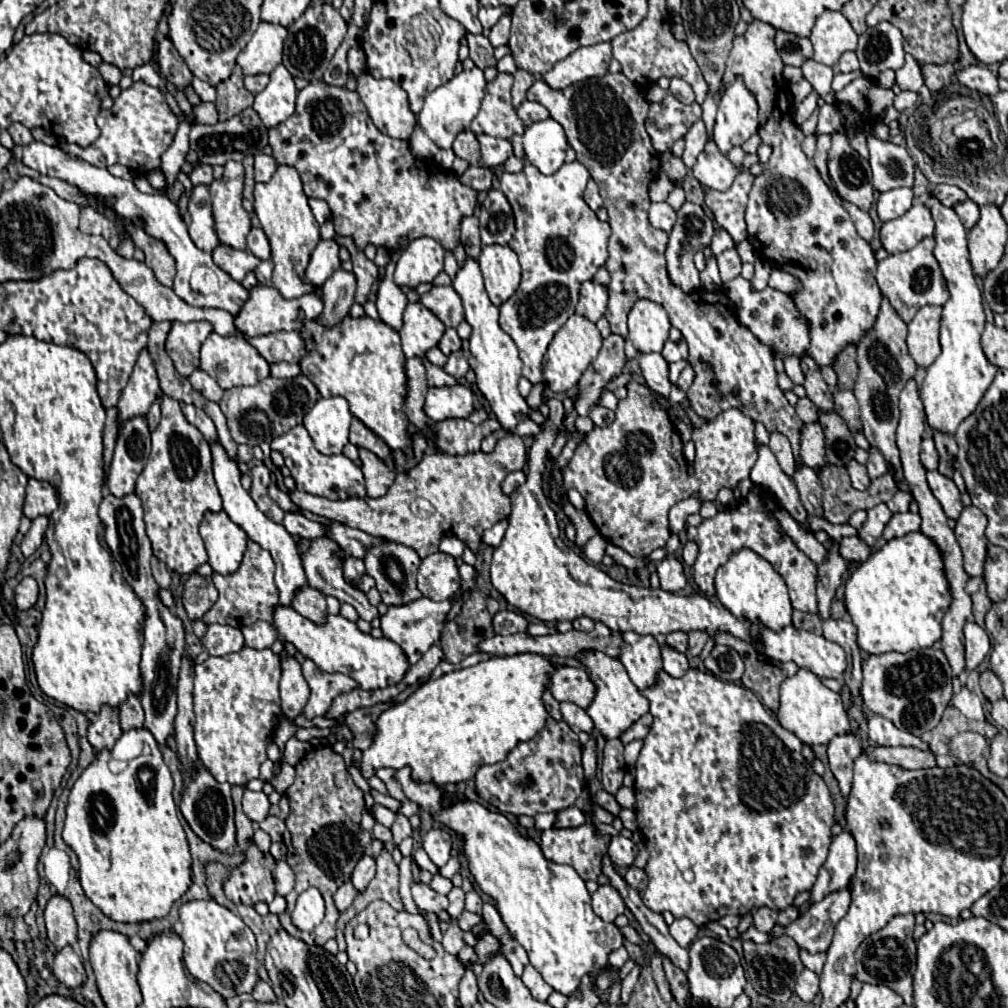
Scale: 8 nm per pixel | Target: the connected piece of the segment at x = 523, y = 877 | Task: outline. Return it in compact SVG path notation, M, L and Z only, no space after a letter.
M410 768L396 772L408 800L426 808L440 824L464 836L464 854L480 888L496 900L496 908L516 938L528 952L530 964L542 974L556 992L580 998L578 982L582 976L596 978L606 970L608 954L622 948L624 936L616 924L600 920L590 906L584 880L572 866L548 862L540 846L516 832L504 814L496 814L478 802L458 802L442 808L442 790L436 784L422 784L410 778Z

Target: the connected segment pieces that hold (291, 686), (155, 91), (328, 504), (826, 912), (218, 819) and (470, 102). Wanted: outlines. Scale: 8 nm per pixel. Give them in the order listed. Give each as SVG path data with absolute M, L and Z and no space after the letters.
M280 652L282 658L282 680L280 680L280 698L282 698L282 712L288 720L296 720L310 696L308 684L300 672L300 662L296 658L288 658Z
M134 82L128 90L122 90L118 98L114 98L112 108L100 110L100 114L96 118L96 124L100 128L100 138L92 146L88 146L88 148L62 146L62 148L68 154L80 156L82 160L86 160L98 168L122 164L134 172L148 174L148 172L160 170L160 156L172 144L178 124L182 120L188 120L190 124L214 124L214 122L218 122L218 112L212 102L200 102L200 104L192 106L192 116L188 116L184 112L174 114L168 108L166 96L162 94L160 88L154 88L146 82Z
M508 434L496 442L492 452L474 452L464 456L424 454L418 466L396 474L394 484L380 498L346 498L328 500L322 496L306 494L304 490L290 490L290 500L312 514L328 520L342 522L366 534L384 540L400 542L418 552L420 558L438 552L444 536L458 536L468 548L478 552L480 536L484 530L504 520L510 514L510 498L502 494L500 482L506 474L526 466L526 448L520 436Z
M840 890L834 894L828 894L822 902L814 904L804 916L794 920L790 926L774 926L772 936L780 934L790 934L796 944L810 954L820 954L826 952L836 924L846 916L850 906L850 892Z
M198 766L198 774L190 778L190 774L184 774L184 788L182 788L182 802L180 812L194 830L194 834L210 844L212 848L220 852L230 852L236 848L236 826L234 826L234 804L230 794L230 784L216 782L216 778L204 768Z
M472 68L472 70L464 70L460 74L456 74L450 82L446 82L444 86L436 88L434 92L430 92L424 100L424 108L418 114L418 124L424 128L426 136L440 148L450 148L454 138L462 132L468 130L472 118L478 114L480 102L484 98L484 86L486 86L486 78L484 72L480 68Z

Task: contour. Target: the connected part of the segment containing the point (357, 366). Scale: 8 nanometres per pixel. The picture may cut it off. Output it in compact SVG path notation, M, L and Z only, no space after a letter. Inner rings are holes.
M346 316L332 330L322 328L316 320L304 322L302 336L310 336L316 342L316 350L310 352L308 356L304 356L300 360L302 374L312 380L312 384L318 388L318 392L324 398L328 398L328 396L342 396L342 398L346 398L348 404L350 404L350 412L366 428L370 428L378 438L382 438L388 444L390 450L400 450L402 454L406 454L408 458L412 458L414 456L412 440L414 440L416 434L420 434L420 436L426 438L426 442L430 444L430 448L434 448L438 452L436 442L434 442L436 434L430 428L412 432L410 430L410 420L404 414L404 402L406 402L406 358L404 358L402 348L400 348L400 336L398 336L398 332L394 332L392 328L388 328L384 322L376 322L376 320L368 318L368 316L364 316L364 318L350 318L350 316Z

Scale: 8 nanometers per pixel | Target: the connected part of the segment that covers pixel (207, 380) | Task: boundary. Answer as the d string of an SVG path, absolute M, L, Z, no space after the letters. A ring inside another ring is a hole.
M194 370L190 376L188 376L190 384L194 386L194 390L198 390L204 398L208 400L214 400L214 402L220 402L222 398L222 388L218 386L218 382L214 382L214 378L210 378L204 370Z

